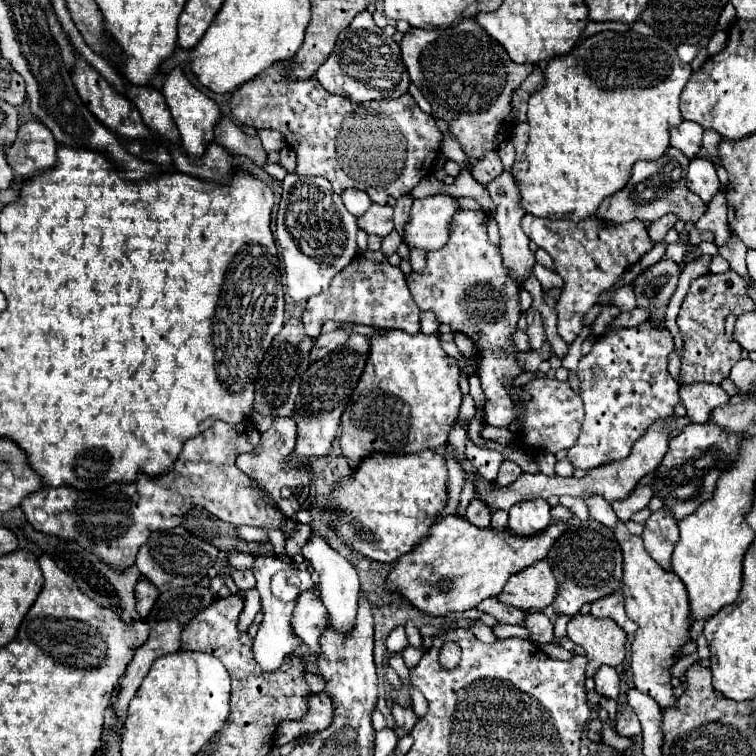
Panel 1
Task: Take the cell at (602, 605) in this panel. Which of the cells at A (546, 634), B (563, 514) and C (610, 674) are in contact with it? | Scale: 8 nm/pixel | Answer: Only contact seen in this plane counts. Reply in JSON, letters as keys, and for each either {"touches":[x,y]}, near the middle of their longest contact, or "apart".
{"A":"apart","B":"apart","C":"apart"}

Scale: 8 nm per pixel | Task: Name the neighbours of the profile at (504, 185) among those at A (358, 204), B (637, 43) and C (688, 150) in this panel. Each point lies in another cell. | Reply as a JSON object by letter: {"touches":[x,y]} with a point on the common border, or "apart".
{"A":"apart","B":{"touches":[519,191]},"C":"apart"}

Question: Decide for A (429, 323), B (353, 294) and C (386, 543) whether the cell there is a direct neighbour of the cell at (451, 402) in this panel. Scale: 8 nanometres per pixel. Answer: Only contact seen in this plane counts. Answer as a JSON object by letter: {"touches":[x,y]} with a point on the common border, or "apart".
{"A":{"touches":[428,334]},"B":{"touches":[401,330]},"C":{"touches":[391,454]}}

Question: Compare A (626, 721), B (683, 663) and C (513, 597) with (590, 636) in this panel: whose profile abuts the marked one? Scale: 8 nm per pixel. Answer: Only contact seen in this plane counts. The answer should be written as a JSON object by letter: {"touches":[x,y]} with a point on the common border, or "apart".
{"A":"apart","B":"apart","C":"apart"}

